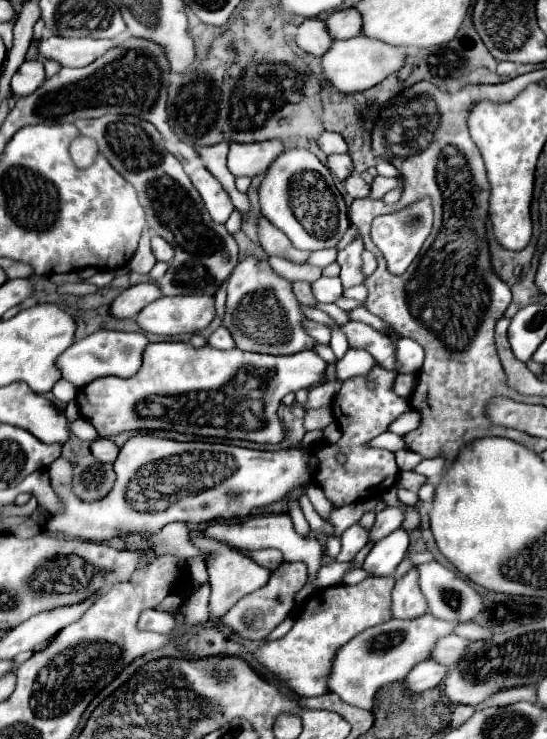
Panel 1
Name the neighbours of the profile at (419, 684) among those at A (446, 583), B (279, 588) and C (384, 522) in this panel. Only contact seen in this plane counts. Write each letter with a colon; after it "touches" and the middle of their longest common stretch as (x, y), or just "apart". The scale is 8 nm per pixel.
A: apart
B: apart
C: apart

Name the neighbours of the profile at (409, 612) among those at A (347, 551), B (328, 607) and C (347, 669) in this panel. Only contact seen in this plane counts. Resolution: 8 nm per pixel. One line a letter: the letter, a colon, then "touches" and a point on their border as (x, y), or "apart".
A: apart
B: touches (391, 599)
C: touches (409, 619)

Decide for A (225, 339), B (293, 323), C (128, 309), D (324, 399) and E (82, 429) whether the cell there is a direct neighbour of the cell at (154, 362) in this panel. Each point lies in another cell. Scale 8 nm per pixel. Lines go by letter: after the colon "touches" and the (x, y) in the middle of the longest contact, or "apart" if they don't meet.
A: touches (219, 348)
B: touches (272, 354)
C: apart
D: touches (316, 385)
E: touches (92, 424)

